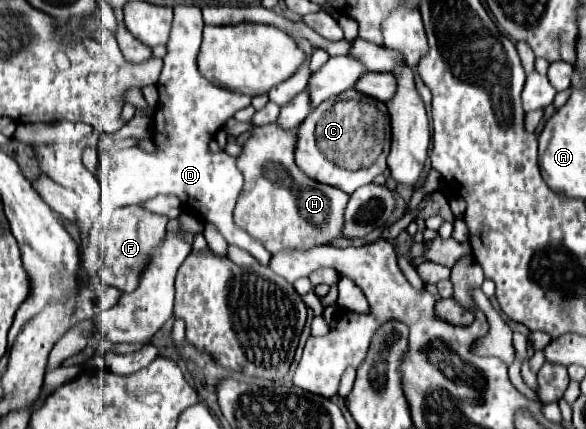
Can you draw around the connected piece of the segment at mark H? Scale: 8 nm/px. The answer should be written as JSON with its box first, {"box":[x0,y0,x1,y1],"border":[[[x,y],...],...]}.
{"box":[225,118,349,254],"border":[[[235,118],[225,124],[225,132],[233,136],[239,136],[249,128],[255,128],[253,136],[245,142],[243,154],[237,158],[245,186],[235,208],[235,222],[251,236],[261,240],[271,254],[285,248],[305,250],[337,238],[341,234],[343,208],[349,196],[335,186],[313,182],[313,178],[299,170],[293,158],[297,148],[297,130],[281,130],[277,124],[237,124]]]}

